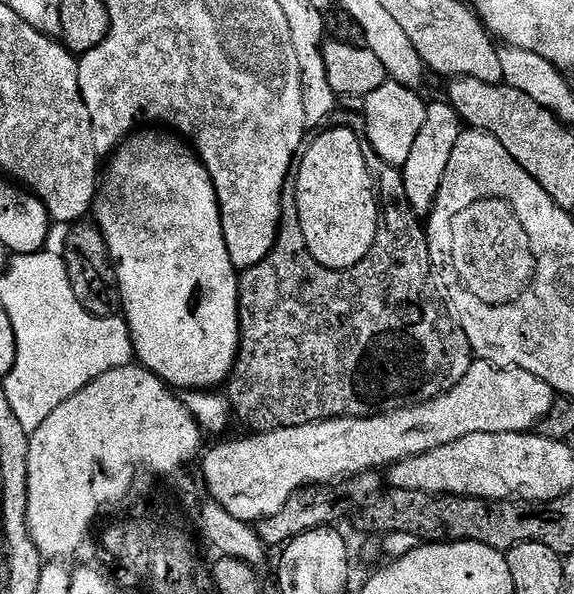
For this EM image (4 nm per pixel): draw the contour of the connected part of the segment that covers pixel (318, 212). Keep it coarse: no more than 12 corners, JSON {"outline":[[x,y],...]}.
{"outline":[[322,132],[294,184],[309,253],[354,268],[381,219],[361,136]]}

